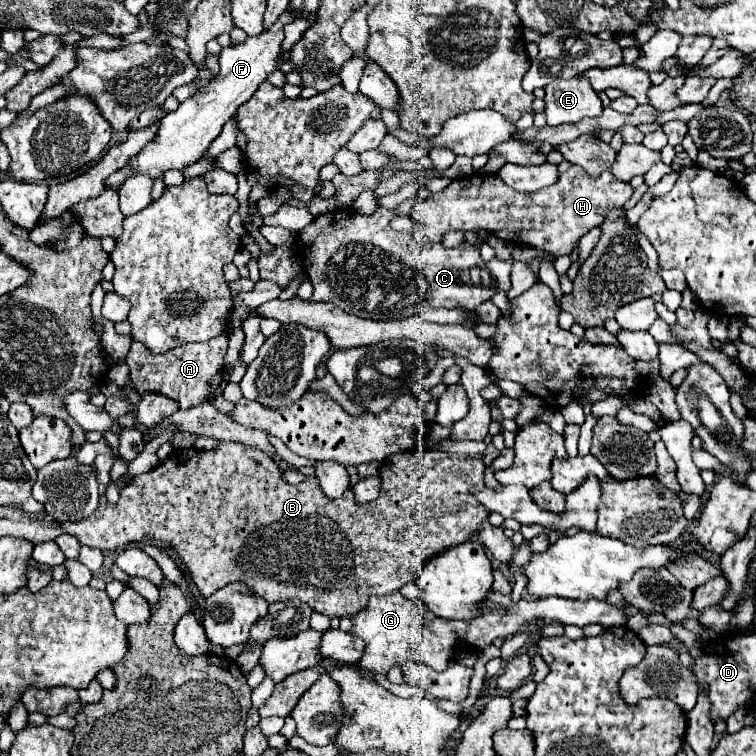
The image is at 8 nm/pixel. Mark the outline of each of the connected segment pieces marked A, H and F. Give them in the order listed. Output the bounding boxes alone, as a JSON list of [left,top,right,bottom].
[[127,334,227,408],[409,166,633,256],[107,10,301,188]]

